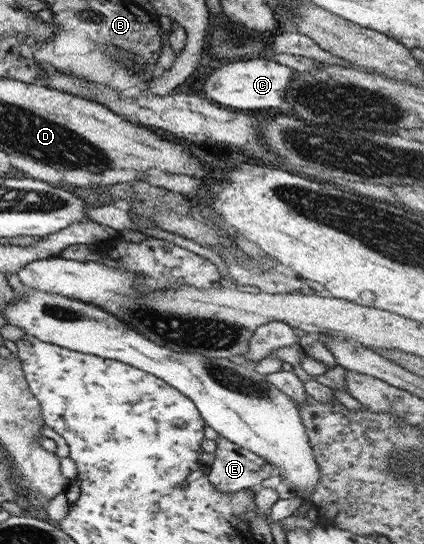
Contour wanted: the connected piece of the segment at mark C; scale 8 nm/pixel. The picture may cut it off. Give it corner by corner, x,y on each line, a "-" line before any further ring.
251,59
251,61
226,62
209,73
202,90
215,104
233,109
267,109
277,107
284,101
285,90
293,78
293,69
273,60

